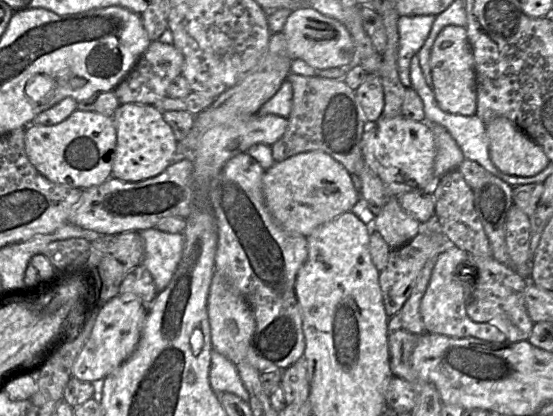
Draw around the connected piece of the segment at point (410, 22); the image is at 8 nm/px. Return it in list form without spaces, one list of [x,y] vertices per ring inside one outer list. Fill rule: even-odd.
[[[401,16],[398,20],[398,57],[397,67],[401,83],[411,86],[410,60],[418,54],[427,39],[436,16]]]

